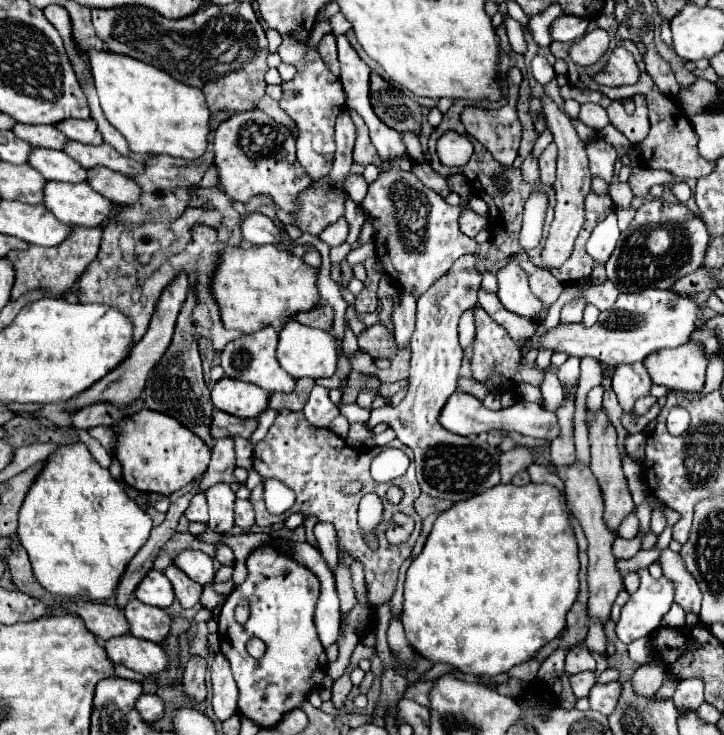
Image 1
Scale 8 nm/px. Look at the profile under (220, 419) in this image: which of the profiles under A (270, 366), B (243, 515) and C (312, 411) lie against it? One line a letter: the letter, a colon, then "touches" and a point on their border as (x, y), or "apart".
A: apart
B: apart
C: apart

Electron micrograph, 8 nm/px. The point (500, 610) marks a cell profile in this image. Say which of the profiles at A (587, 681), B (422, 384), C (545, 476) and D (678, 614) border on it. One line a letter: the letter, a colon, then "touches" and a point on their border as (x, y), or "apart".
A: apart
B: touches (476, 494)
C: touches (548, 484)
D: apart

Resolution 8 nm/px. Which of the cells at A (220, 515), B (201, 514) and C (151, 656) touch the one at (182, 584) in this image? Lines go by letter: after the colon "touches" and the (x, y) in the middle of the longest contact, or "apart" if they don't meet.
A: apart
B: apart
C: apart

